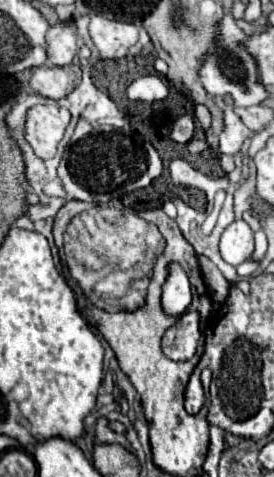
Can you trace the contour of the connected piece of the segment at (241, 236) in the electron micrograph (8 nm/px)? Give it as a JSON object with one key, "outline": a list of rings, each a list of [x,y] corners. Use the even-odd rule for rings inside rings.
{"outline":[[[244,220],[232,222],[220,238],[222,258],[228,264],[238,266],[238,264],[248,260],[252,250],[254,250],[254,232],[252,232],[252,228],[248,224],[244,224]]]}

